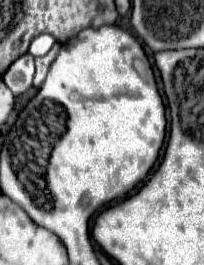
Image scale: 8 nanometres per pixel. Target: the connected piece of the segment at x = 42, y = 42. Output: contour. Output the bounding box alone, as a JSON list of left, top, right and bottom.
[28,33,56,57]

